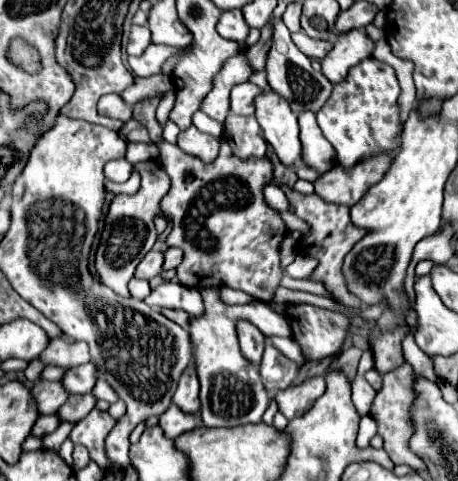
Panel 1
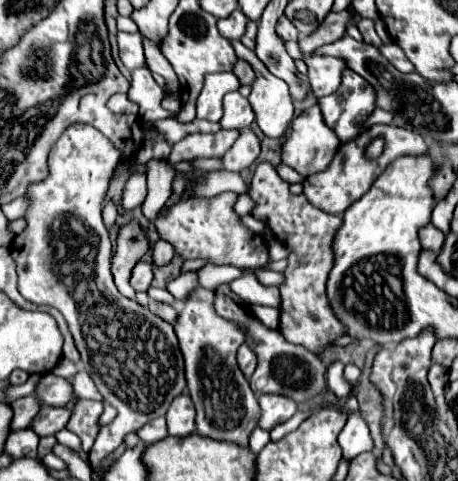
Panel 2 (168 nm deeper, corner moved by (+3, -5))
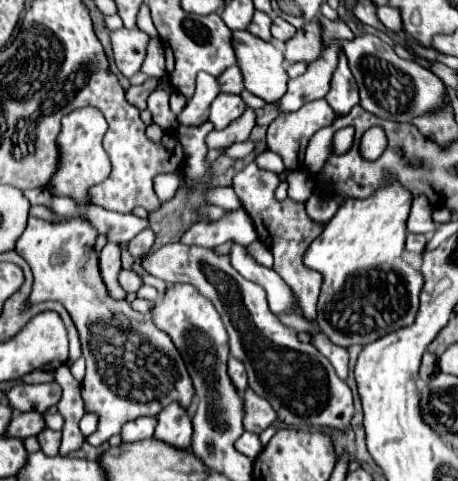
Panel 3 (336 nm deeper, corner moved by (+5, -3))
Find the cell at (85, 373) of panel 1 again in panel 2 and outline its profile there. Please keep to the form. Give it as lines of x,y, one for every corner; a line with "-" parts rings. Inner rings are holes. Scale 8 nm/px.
46,374
40,378
36,386
36,400
46,406
66,406
72,400
72,382
54,374

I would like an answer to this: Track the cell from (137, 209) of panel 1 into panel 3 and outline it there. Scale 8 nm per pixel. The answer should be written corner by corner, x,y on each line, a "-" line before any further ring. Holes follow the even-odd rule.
106,244
100,252
100,270
102,270
102,278
110,290
110,294
116,300
124,300
126,298
126,290
118,284
118,272
122,270
122,244

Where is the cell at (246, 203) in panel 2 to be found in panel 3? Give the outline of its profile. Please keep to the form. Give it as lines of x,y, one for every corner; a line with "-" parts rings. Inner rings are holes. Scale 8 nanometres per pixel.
214,188
208,190
208,202
214,206
220,206
224,210
236,210
240,208
240,200
232,188

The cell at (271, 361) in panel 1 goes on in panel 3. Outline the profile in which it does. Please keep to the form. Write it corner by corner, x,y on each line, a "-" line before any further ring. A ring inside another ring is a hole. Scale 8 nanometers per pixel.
178,242
152,250
144,260
144,268
166,282
192,284
214,304
230,336
230,354
244,362
250,388
274,406
282,422
332,428
346,428
350,424
354,406
348,384
336,376
332,364
318,352
318,348
314,348
314,344
300,342
294,330
276,320
266,304
264,290
246,282
230,266
228,256
216,256
210,248

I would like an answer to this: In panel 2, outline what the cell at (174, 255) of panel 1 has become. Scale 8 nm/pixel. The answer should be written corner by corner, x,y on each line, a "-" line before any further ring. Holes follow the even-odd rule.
156,240
152,244
152,262
158,264
158,266
164,266
164,264
170,264
172,262
172,256
174,256
174,248
170,242
166,240

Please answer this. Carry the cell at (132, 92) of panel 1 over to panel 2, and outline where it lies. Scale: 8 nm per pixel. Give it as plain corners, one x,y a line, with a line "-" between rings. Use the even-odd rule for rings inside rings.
148,66
132,72
132,84
128,90
128,98
140,106
140,116
144,120
162,120
162,118
178,115
178,112
174,114
160,106
164,98
164,90
154,82

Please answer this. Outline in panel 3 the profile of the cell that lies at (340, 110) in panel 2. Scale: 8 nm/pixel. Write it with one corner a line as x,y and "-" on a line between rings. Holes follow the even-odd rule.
340,56
338,68
332,76
332,84
330,84
330,92
326,94
326,102
330,104
336,116
346,116
346,112
350,112
354,106
360,104
358,86
354,84
354,76
344,56

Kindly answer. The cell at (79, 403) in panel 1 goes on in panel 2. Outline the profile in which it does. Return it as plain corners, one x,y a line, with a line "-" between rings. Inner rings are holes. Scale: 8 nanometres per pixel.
42,406
40,412
34,416
30,428
38,436
54,436
58,430
62,430
68,422
68,408
52,408
52,406

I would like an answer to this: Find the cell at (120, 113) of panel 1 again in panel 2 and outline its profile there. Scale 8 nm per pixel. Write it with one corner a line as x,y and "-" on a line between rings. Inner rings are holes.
114,94
108,100
108,108
112,112
120,112
120,114
138,114
138,104
134,104
132,100
128,100
126,94

